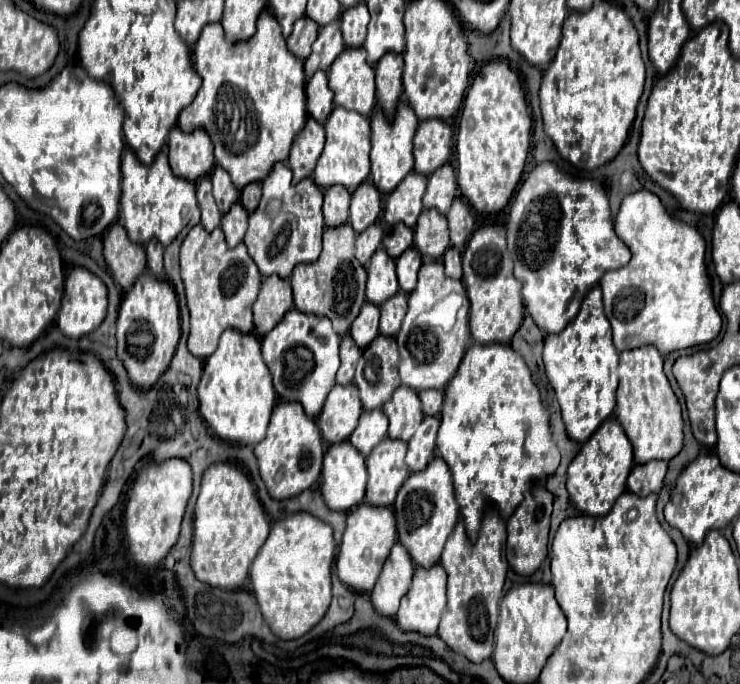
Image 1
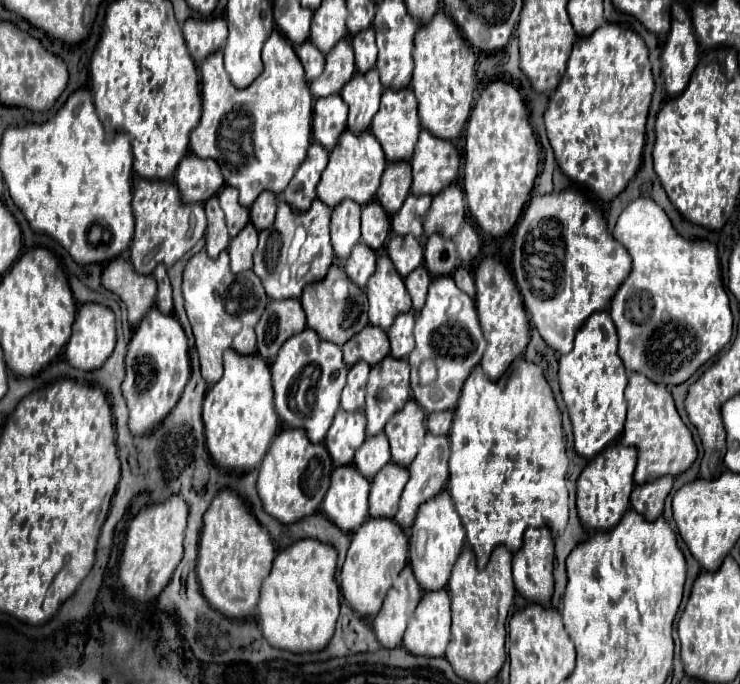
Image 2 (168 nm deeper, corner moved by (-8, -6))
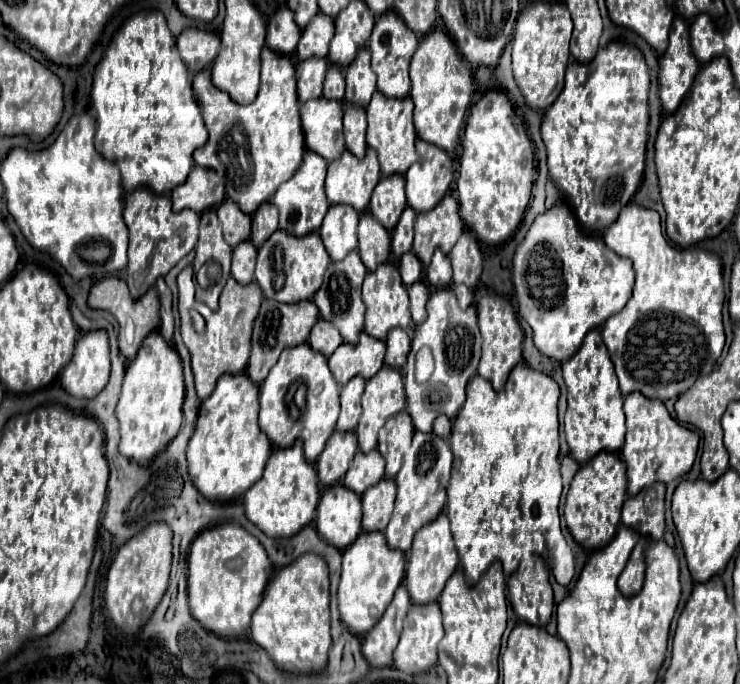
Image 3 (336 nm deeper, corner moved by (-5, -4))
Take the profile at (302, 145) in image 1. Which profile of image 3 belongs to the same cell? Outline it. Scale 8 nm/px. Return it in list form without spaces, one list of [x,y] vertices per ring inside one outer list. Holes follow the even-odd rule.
[[[306,151],[298,171],[278,187],[278,191],[272,197],[272,203],[280,211],[280,227],[286,229],[286,233],[306,235],[320,229],[320,223],[330,207],[324,197],[324,177],[326,177],[326,159],[322,159],[318,153]]]

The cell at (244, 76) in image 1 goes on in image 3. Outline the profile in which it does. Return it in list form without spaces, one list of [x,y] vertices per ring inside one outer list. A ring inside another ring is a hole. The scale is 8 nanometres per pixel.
[[[264,47],[260,89],[256,99],[248,105],[236,103],[212,83],[212,65],[194,75],[194,95],[202,107],[208,129],[208,141],[194,151],[194,161],[200,167],[214,169],[226,183],[228,199],[252,215],[262,201],[270,201],[276,189],[294,175],[306,151],[294,61]]]

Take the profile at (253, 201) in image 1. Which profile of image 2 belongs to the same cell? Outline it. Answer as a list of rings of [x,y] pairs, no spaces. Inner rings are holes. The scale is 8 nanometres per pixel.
[[[269,191],[261,193],[251,207],[251,223],[257,227],[257,231],[269,229],[273,225],[275,215],[277,215],[277,195]]]

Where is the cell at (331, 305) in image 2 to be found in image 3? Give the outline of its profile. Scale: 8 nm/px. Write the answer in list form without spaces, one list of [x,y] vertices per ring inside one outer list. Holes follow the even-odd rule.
[[[318,317],[314,329],[310,331],[308,341],[310,341],[312,349],[316,349],[316,351],[324,353],[326,357],[330,357],[342,345],[342,335],[330,321],[324,321],[322,317]]]

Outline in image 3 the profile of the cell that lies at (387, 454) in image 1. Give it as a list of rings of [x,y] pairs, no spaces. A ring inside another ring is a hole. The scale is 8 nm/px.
[[[380,479],[374,487],[362,493],[362,529],[364,531],[384,531],[390,523],[396,501],[394,479]]]

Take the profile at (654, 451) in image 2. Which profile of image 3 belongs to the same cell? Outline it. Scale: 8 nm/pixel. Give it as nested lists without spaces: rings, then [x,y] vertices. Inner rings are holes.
[[[632,391],[626,395],[624,413],[626,413],[626,441],[624,447],[620,449],[620,455],[628,467],[628,495],[638,493],[638,489],[654,481],[670,483],[692,469],[700,437],[692,429],[686,429],[678,421],[674,421],[664,403],[644,397],[638,391]]]

